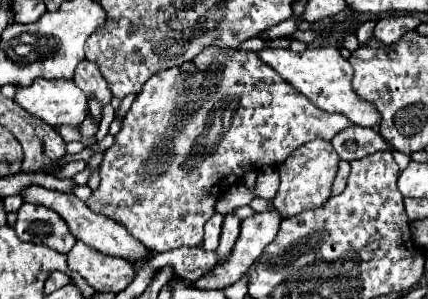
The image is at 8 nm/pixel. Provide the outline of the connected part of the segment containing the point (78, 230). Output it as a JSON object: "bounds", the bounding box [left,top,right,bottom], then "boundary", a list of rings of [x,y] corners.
{"bounds":[21,185,151,261],"boundary":[[[31,185],[21,195],[27,203],[41,203],[45,207],[55,209],[61,217],[65,217],[71,233],[75,233],[75,237],[79,241],[83,241],[85,245],[89,245],[89,247],[93,247],[93,249],[97,249],[105,255],[115,255],[115,257],[123,257],[123,259],[129,259],[129,261],[145,261],[145,259],[151,257],[151,251],[141,241],[137,241],[121,223],[117,223],[117,221],[113,221],[113,219],[109,219],[101,213],[95,213],[95,211],[87,209],[87,205],[81,199],[77,199],[73,193],[67,195],[67,193],[49,191],[49,189]]]}

